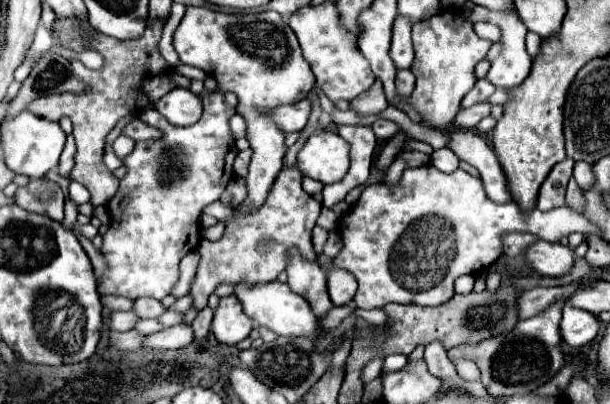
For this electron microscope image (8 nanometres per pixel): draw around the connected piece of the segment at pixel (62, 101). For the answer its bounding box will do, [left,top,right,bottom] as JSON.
[38,21,174,205]

